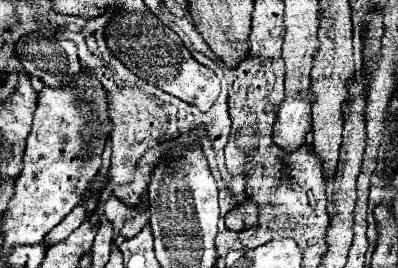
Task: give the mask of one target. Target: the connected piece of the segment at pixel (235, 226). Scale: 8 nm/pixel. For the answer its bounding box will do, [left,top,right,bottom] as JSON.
[226,199,258,231]

